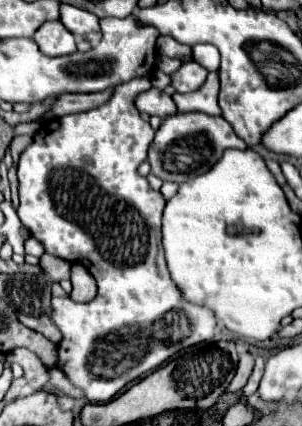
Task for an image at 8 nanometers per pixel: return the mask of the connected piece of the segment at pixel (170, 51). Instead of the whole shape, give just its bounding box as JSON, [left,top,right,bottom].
[156,34,191,60]

